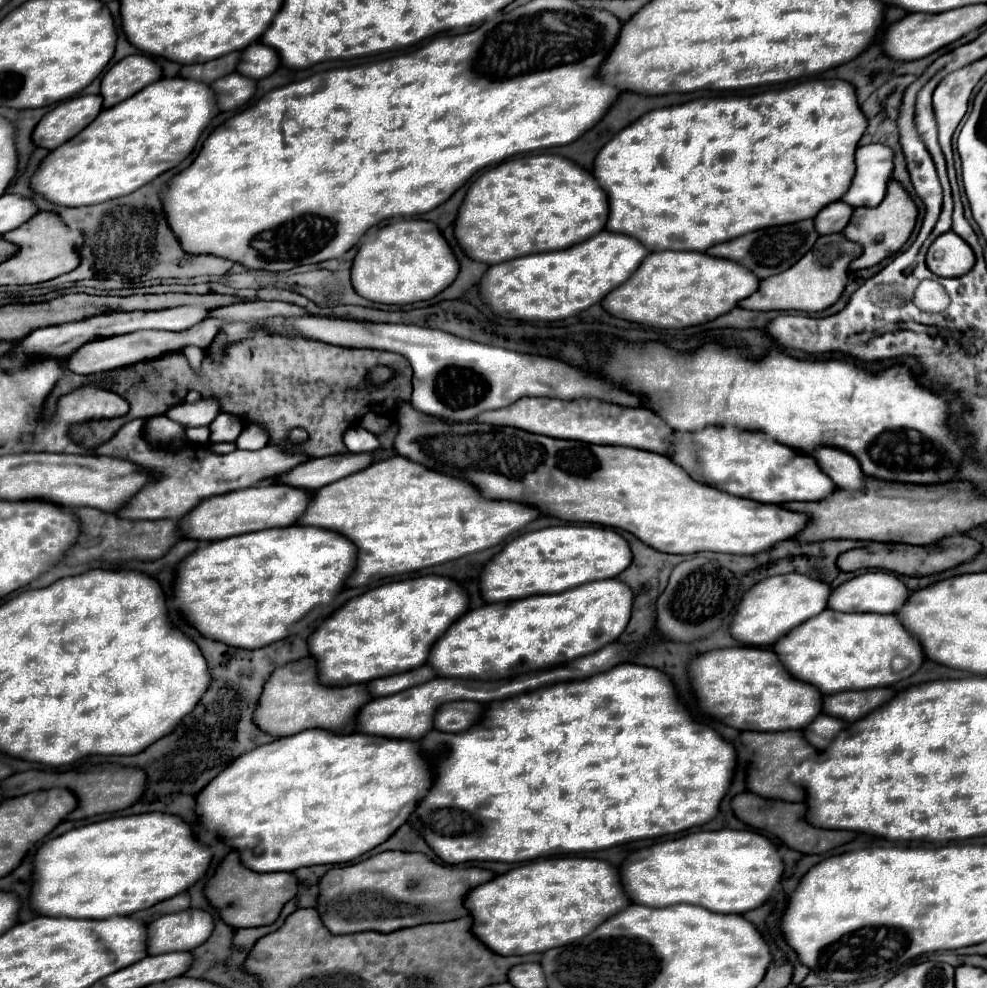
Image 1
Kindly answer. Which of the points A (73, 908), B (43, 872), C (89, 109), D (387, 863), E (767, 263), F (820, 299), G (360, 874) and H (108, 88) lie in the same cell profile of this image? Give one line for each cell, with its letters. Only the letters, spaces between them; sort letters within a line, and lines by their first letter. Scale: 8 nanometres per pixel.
A B
C
D G
E
F
H

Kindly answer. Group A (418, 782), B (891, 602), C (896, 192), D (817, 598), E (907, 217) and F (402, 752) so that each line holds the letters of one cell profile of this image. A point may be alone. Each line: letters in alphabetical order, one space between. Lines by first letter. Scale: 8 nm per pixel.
A F
B
C E
D

